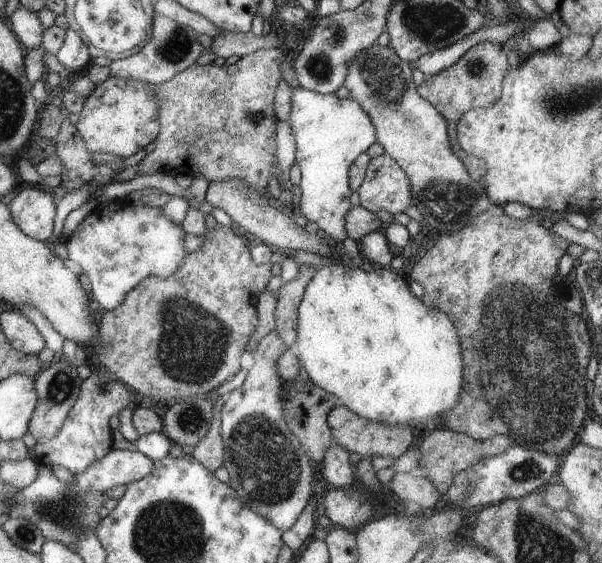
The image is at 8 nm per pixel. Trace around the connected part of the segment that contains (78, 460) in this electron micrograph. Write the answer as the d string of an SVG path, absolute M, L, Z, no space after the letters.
M90 375L80 384L80 395L74 407L69 411L68 419L64 426L48 441L37 441L32 454L37 458L38 464L52 466L63 466L73 475L82 473L96 460L103 459L111 450L111 428L109 420L117 412L124 409L131 402L129 390L125 390L123 384L117 380L107 380L96 375Z

